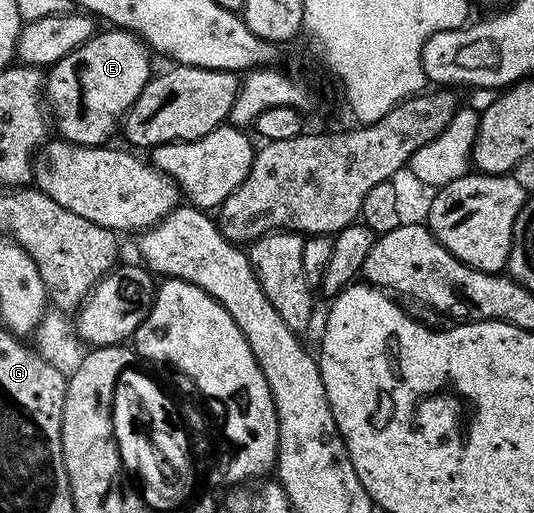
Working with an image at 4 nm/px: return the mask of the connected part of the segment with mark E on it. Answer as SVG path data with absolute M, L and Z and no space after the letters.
M120 27L109 29L94 34L75 51L50 66L46 74L46 100L56 119L56 130L58 127L58 134L74 145L99 147L106 144L106 140L114 133L116 127L118 130L122 119L138 99L153 73L145 43L129 30Z

